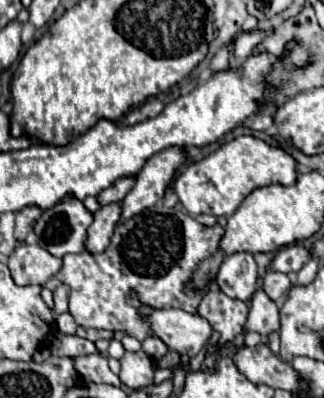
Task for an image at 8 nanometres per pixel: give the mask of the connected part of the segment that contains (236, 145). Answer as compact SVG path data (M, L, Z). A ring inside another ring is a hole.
M239 136L231 142L219 146L213 154L205 156L199 162L189 164L173 182L173 188L179 196L179 202L191 216L213 214L213 216L231 216L239 204L255 188L269 184L291 186L297 178L295 160L281 148L273 148L267 142L253 136Z

